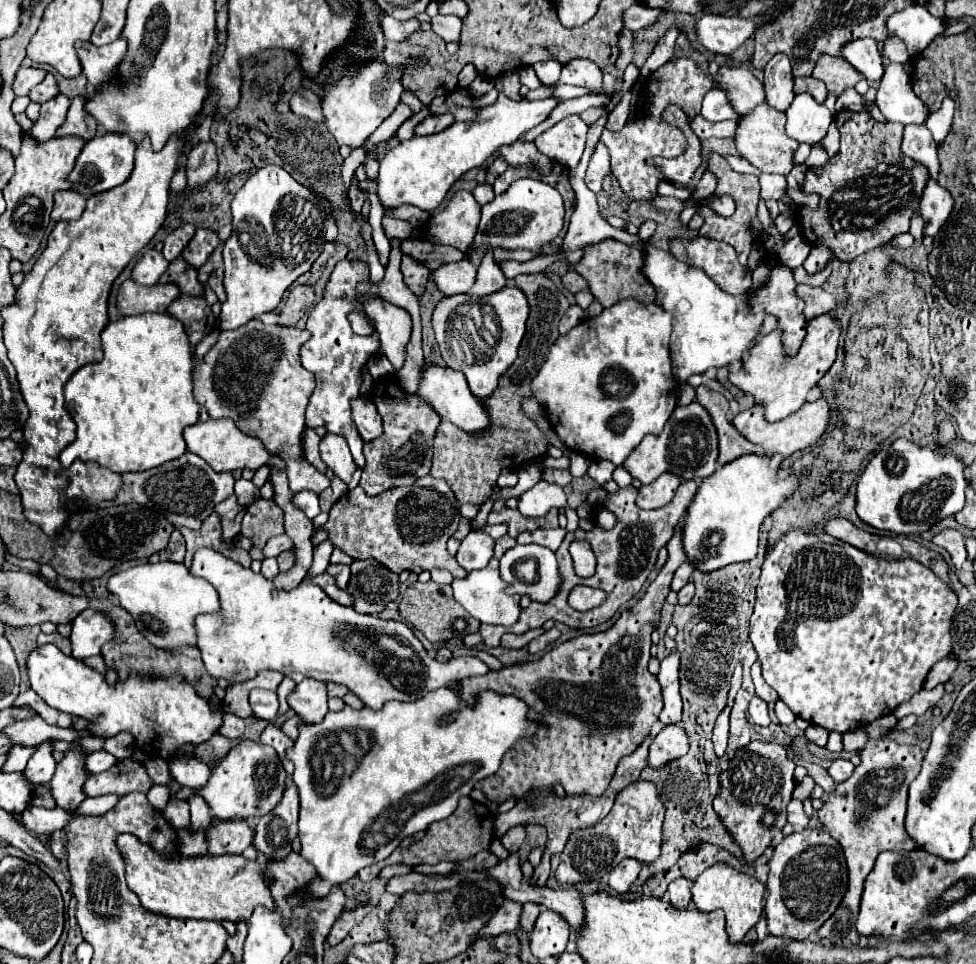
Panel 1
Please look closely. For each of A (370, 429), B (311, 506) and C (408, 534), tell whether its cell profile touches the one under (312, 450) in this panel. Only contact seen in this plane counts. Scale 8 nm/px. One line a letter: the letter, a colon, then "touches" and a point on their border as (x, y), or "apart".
A: apart
B: apart
C: apart

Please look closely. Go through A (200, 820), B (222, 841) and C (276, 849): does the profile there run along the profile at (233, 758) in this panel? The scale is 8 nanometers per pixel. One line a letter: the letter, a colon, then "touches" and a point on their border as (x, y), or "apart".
A: touches (203, 799)
B: touches (223, 819)
C: touches (276, 804)

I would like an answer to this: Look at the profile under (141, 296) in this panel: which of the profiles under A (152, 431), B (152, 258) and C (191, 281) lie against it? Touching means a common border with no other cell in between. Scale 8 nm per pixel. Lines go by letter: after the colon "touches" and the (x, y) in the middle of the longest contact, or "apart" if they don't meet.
A: touches (143, 313)
B: touches (142, 284)
C: touches (174, 283)

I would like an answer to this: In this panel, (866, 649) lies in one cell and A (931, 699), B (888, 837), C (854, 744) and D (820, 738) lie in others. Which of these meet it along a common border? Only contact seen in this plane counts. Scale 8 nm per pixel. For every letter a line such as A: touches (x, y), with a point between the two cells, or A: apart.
A: touches (906, 701)
B: touches (878, 718)
C: touches (853, 729)
D: touches (821, 726)

